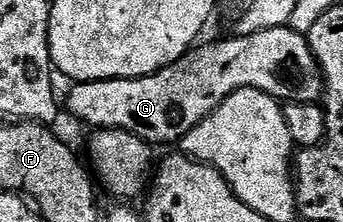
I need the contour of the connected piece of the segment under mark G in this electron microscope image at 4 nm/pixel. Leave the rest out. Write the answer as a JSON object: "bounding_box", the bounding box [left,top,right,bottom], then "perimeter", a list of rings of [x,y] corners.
{"bounding_box":[65,25,325,147],"perimeter":[[[272,25],[260,28],[250,35],[239,36],[243,37],[215,41],[212,45],[200,44],[192,48],[186,57],[182,57],[174,65],[148,77],[81,81],[72,84],[71,90],[67,93],[67,105],[65,101],[66,112],[68,109],[77,120],[92,125],[90,127],[92,130],[120,129],[140,137],[152,147],[158,147],[158,145],[167,145],[170,141],[182,142],[183,136],[193,131],[197,123],[201,123],[225,99],[229,99],[229,95],[242,89],[256,89],[274,97],[280,103],[318,102],[322,98],[325,88],[323,72],[304,34],[298,33],[287,25]]]}

